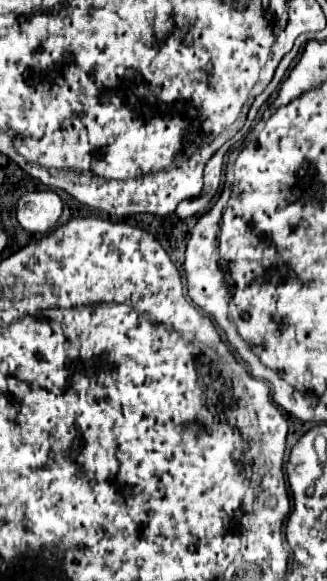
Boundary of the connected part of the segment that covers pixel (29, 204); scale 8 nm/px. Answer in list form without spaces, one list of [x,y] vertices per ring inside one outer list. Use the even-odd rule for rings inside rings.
[[[56,192],[24,194],[16,204],[16,218],[20,226],[32,234],[48,234],[62,216],[62,200]]]

